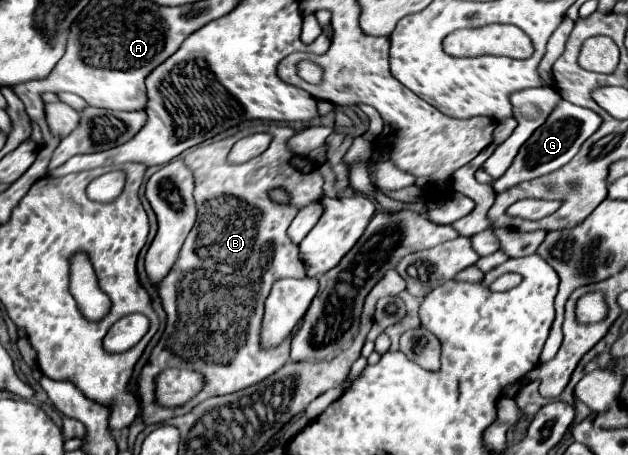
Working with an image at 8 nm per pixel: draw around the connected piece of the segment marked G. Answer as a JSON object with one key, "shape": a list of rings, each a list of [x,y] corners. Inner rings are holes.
{"shape":[[[562,100],[552,110],[552,114],[546,118],[546,122],[540,128],[536,128],[534,134],[520,146],[512,166],[504,172],[502,178],[498,178],[494,182],[494,190],[504,192],[520,182],[526,182],[526,180],[532,180],[532,178],[538,178],[538,176],[544,176],[544,174],[550,174],[550,172],[562,168],[576,154],[576,150],[580,150],[582,142],[598,130],[600,124],[602,124],[602,118],[596,112]],[[574,144],[576,144],[576,150],[574,150]]]}

